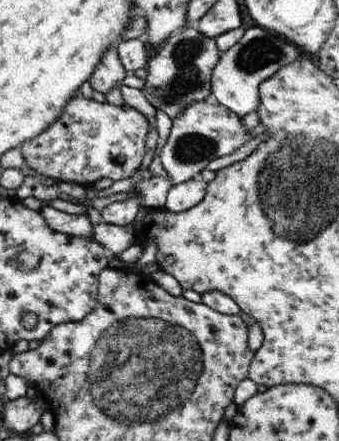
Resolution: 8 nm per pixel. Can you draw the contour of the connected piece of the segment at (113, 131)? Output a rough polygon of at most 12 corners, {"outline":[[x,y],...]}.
{"outline":[[71,96],[18,146],[38,175],[74,184],[128,180],[147,119]]}

